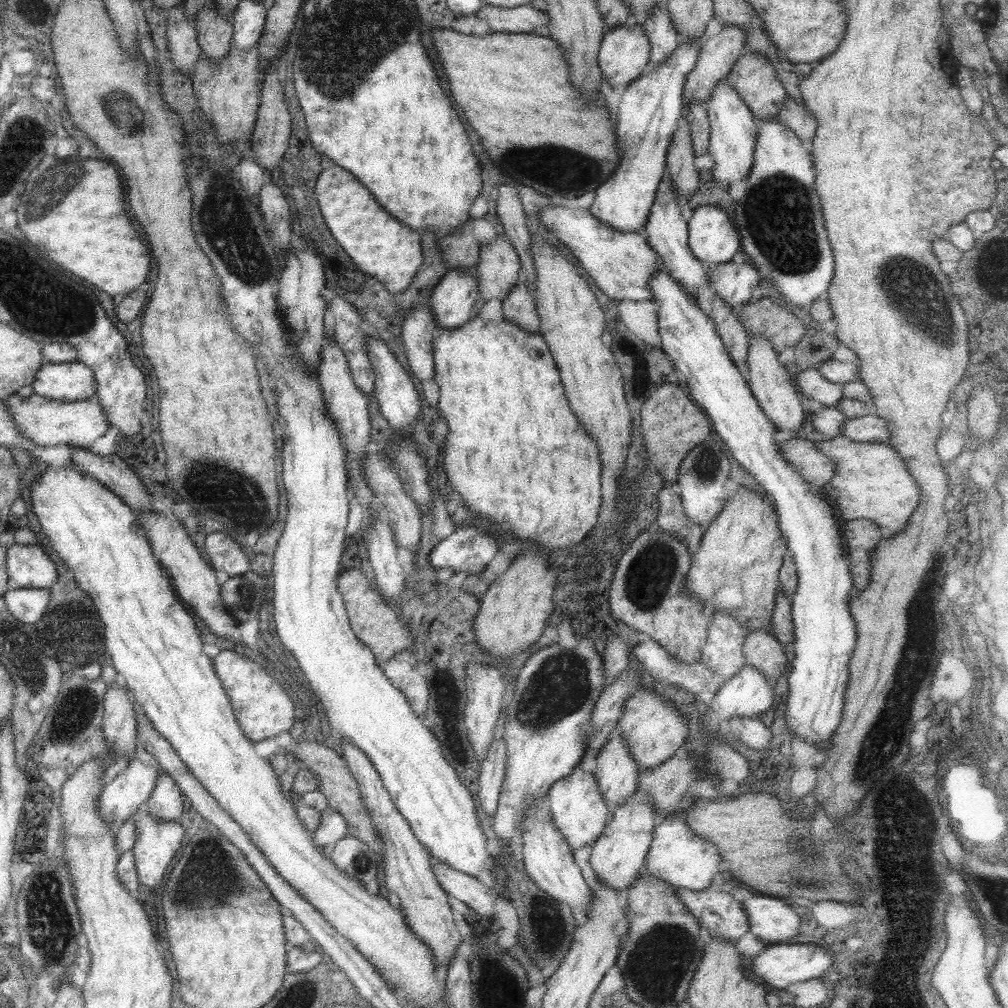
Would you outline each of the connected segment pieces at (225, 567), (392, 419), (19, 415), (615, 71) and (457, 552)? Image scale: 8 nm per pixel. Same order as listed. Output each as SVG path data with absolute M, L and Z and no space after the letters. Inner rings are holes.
M226 531L207 533L201 552L214 572L236 577L250 570L246 554Z
M368 336L367 355L369 363L373 367L374 392L377 400L379 414L387 422L394 434L409 435L415 425L415 420L419 416L419 394L415 390L415 385L411 381L411 376L405 370L404 366L391 354L391 352L377 339Z
M31 393L27 398L12 395L2 402L17 431L39 448L53 445L87 447L109 428L109 421L95 395L83 401L59 402Z
M619 26L604 33L596 54L601 76L611 86L624 86L624 88L637 79L643 68L649 62L649 39L643 33L642 26Z
M475 526L455 528L455 530L439 540L427 554L429 564L433 569L439 570L443 567L452 568L453 572L467 572L474 575L481 572L485 565L497 552L497 541L487 529L476 528Z

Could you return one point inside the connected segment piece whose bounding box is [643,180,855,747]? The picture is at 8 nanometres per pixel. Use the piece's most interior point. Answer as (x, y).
(823, 631)

